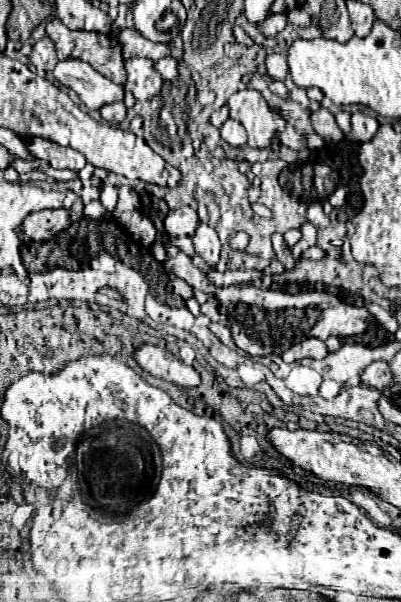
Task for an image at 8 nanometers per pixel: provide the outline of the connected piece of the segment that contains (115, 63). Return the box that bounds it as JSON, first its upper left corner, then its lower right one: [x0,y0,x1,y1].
[47,18,125,82]

